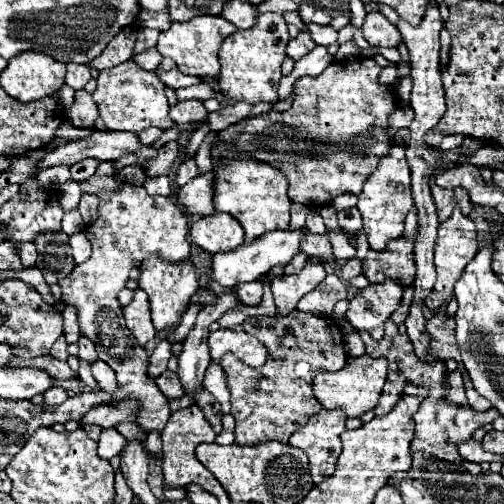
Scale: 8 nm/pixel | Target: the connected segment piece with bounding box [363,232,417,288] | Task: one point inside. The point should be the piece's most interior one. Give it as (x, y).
(396, 261)

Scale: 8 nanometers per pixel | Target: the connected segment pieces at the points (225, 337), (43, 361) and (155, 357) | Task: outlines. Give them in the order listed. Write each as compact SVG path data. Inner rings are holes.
M243 326L219 328L219 330L211 332L209 334L209 350L211 350L211 358L217 362L221 360L221 356L225 352L233 352L249 366L263 366L267 360L265 346L257 338L247 334L243 330Z
M13 356L11 366L13 368L39 368L39 370L45 370L51 378L57 378L57 380L77 378L77 372L73 372L67 362L61 362L53 356L39 356L39 358L31 358L31 360L21 360L21 358Z
M161 340L157 344L157 348L153 350L151 358L149 358L149 376L155 380L161 372L167 370L167 362L171 358L171 344L167 340Z

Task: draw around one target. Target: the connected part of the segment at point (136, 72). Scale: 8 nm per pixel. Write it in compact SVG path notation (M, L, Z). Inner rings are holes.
M133 60L123 62L115 68L99 72L99 88L93 92L101 118L107 122L109 130L141 132L145 128L157 126L161 130L173 128L175 122L169 118L169 102L165 96L165 84L153 72L139 68Z

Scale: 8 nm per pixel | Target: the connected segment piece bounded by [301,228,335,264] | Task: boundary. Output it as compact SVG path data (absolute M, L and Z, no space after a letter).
M305 228L305 234L309 234L309 238L305 238L305 242L301 242L301 250L305 254L309 254L311 258L325 258L325 262L333 264L335 258L333 258L333 248L331 248L331 242L327 238L327 232L313 234L309 228Z

